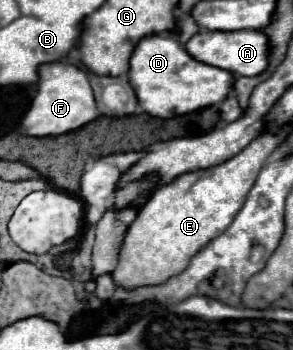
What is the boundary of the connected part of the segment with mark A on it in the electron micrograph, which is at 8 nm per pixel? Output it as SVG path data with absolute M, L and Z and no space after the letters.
M236 30L236 32L200 32L192 36L186 44L186 50L196 60L228 70L236 76L258 76L268 68L270 62L270 40L262 30Z

